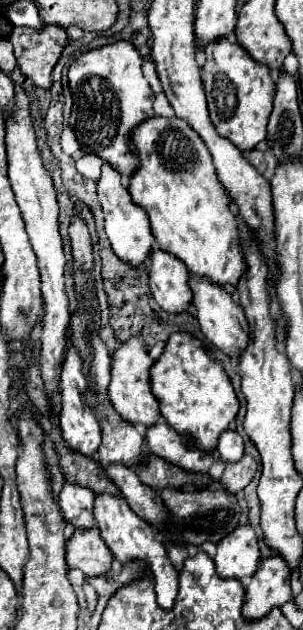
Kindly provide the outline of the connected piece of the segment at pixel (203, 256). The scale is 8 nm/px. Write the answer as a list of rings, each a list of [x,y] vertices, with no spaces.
[[[152,117],[144,121],[144,125],[138,125],[134,129],[132,145],[136,149],[134,153],[140,159],[140,169],[132,175],[128,191],[132,195],[132,201],[148,213],[150,227],[158,247],[180,259],[190,269],[192,275],[206,277],[220,287],[224,285],[236,287],[246,273],[238,217],[230,213],[230,197],[216,177],[212,155],[208,153],[208,147],[200,139],[200,135],[196,135],[196,131],[184,119]]]

